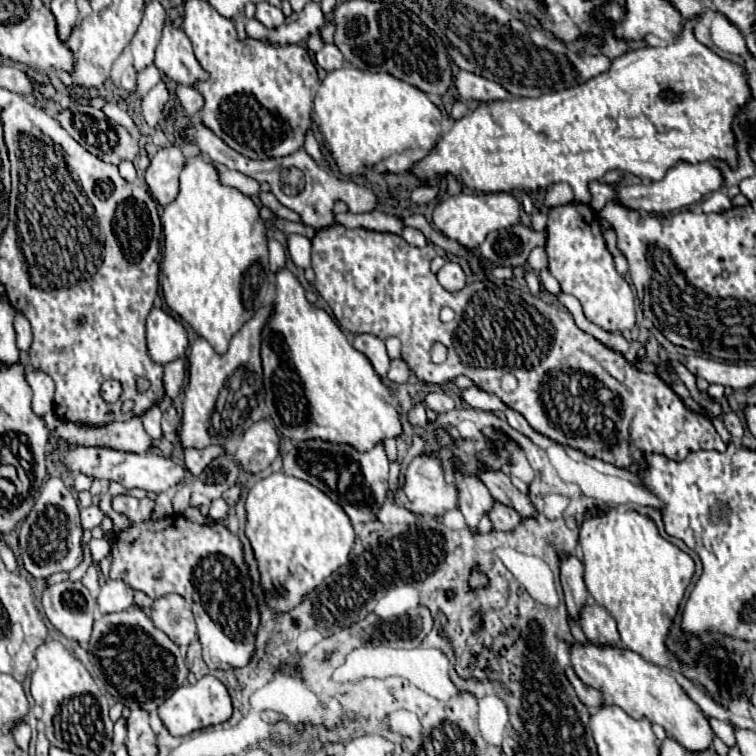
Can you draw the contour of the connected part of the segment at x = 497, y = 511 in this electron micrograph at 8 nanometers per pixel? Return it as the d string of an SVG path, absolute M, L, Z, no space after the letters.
M496 500L494 506L490 508L488 518L492 520L494 530L502 530L502 532L512 530L512 528L520 522L520 514L518 514L512 506L506 506L506 504L498 502L498 500Z

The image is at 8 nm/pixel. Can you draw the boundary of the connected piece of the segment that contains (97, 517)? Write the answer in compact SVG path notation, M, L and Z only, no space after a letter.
M90 506L90 508L80 510L80 522L82 522L84 530L92 530L92 528L100 526L102 518L104 518L104 514L100 512L98 506Z

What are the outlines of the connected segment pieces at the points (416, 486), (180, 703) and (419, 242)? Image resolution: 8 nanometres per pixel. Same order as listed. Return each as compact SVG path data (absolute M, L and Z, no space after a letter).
M422 454L416 456L408 470L406 470L406 478L404 478L404 486L400 486L394 494L392 494L392 502L396 506L402 506L414 514L430 514L436 516L444 510L456 508L456 488L452 484L452 480L446 480L444 470L436 458L436 454Z
M210 674L204 676L202 680L198 680L196 684L180 686L162 706L158 706L158 716L172 736L188 736L190 732L194 732L198 728L226 722L230 718L230 714L232 714L232 702L230 702L228 690L224 688L224 684L218 678L214 678Z
M406 226L404 230L402 230L402 234L400 234L408 244L412 244L412 246L426 246L428 244L428 240L426 240L426 236L420 232L420 230L416 230L416 228L410 228L410 226Z

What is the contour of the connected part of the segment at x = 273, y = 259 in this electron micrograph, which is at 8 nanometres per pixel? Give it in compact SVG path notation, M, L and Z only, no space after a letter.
M268 238L266 244L268 244L268 252L270 252L270 268L272 268L272 272L278 272L280 268L284 268L284 248L274 238Z

